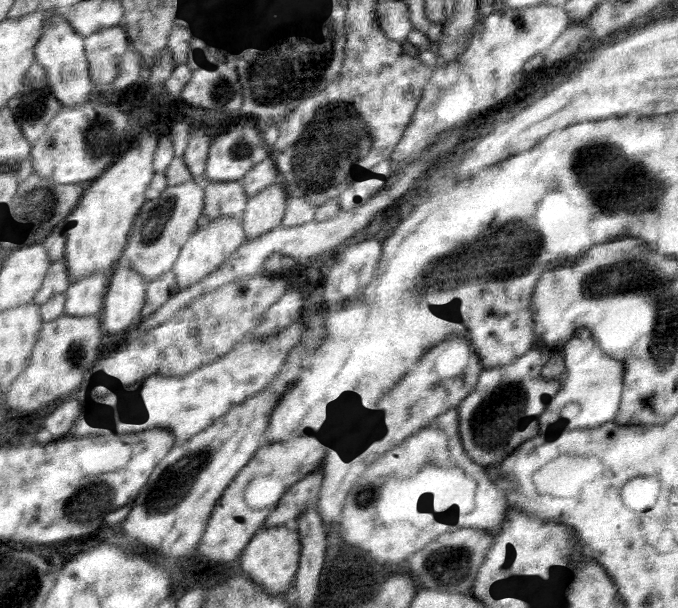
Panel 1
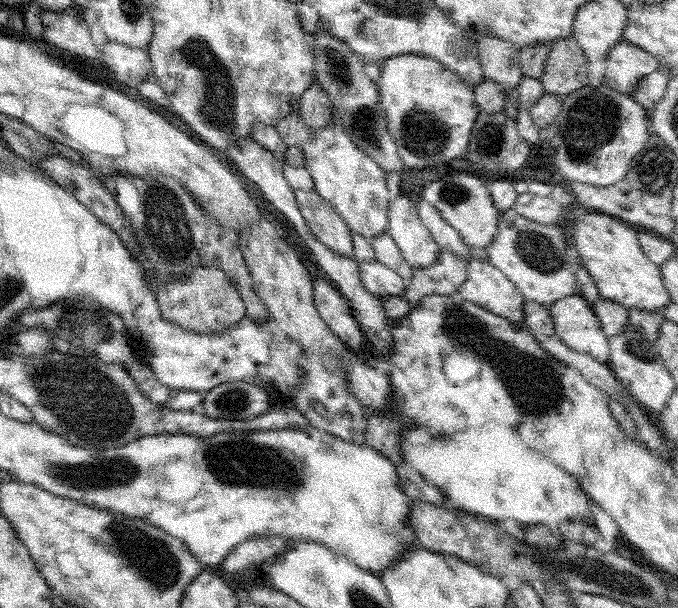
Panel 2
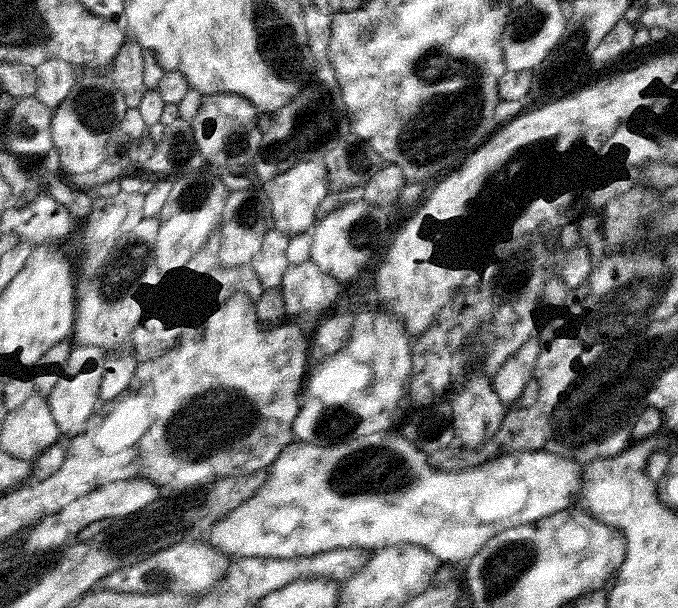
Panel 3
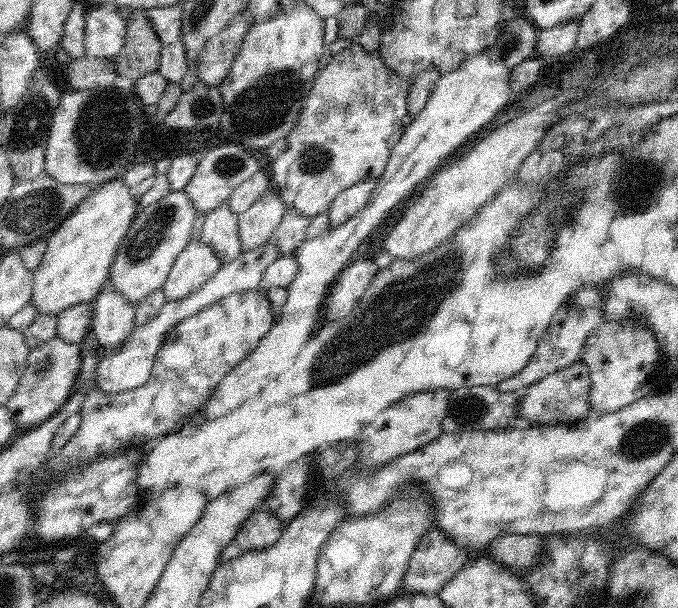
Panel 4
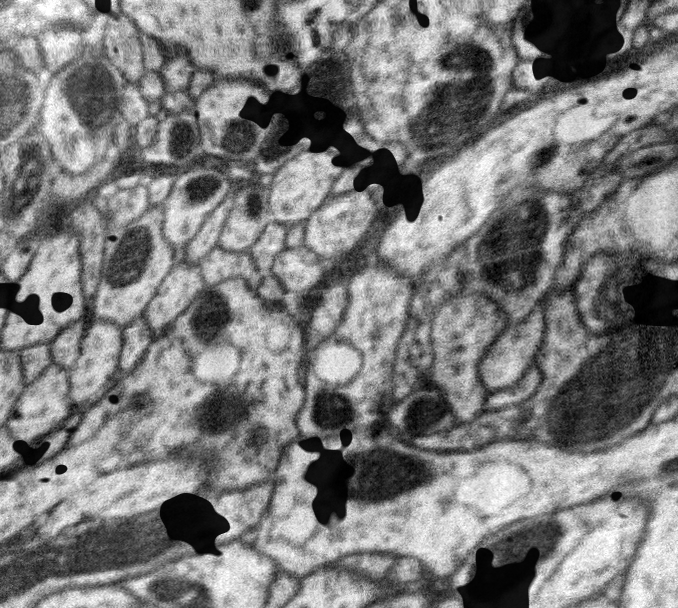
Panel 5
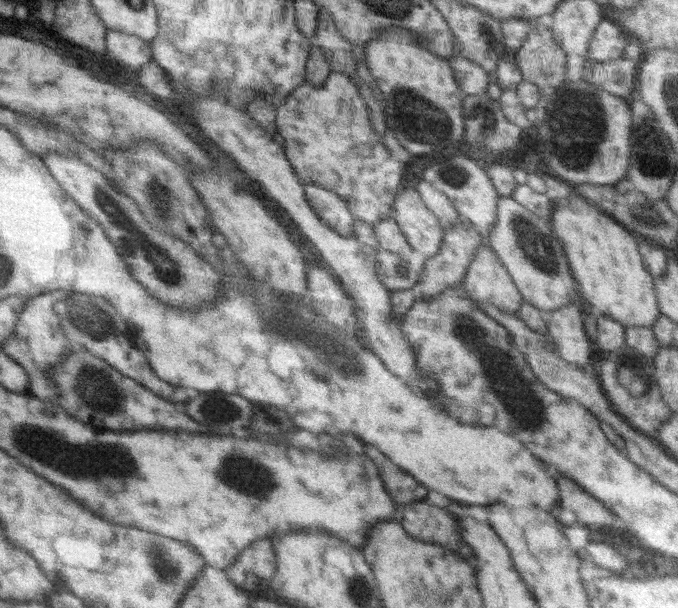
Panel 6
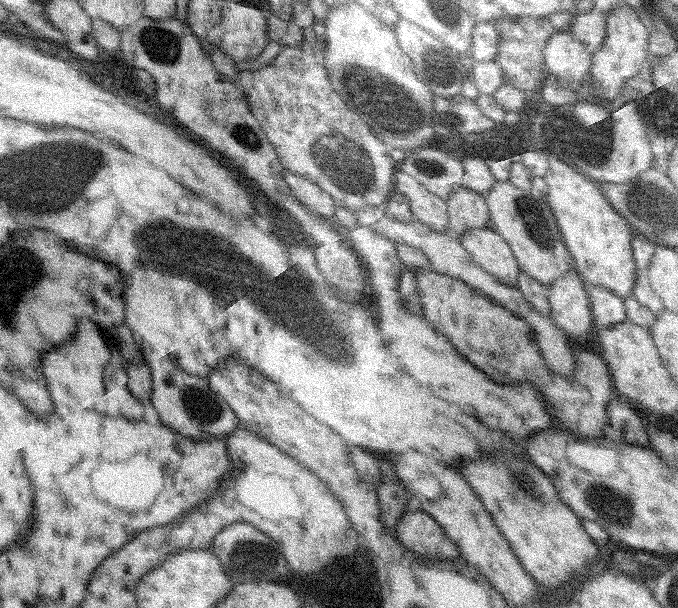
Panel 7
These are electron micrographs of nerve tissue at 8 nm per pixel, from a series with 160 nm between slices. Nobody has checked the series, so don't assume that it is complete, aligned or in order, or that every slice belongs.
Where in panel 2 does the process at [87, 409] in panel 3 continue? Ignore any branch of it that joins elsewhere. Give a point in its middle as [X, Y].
[576, 324]

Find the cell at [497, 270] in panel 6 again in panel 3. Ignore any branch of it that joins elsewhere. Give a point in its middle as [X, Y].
[157, 332]

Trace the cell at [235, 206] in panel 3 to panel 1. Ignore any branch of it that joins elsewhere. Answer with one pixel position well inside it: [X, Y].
[262, 213]

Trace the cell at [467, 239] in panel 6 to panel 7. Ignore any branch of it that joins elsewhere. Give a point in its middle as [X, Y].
[468, 210]

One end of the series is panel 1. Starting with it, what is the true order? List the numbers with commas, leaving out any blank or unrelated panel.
1, 7, 4, 6, 2, 5, 3

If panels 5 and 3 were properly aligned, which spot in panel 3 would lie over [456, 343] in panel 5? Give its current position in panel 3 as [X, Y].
[470, 350]

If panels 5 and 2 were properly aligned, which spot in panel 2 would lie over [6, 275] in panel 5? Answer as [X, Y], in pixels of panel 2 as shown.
[672, 262]

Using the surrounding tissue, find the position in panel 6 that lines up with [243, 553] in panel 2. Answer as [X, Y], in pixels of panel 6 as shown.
[259, 564]

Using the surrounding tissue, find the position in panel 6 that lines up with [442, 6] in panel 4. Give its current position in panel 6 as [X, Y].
[235, 6]

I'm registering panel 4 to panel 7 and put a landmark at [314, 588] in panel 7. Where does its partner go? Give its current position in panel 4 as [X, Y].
[373, 600]

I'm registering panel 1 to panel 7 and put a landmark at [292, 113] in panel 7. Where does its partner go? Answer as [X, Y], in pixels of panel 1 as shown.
[371, 105]

